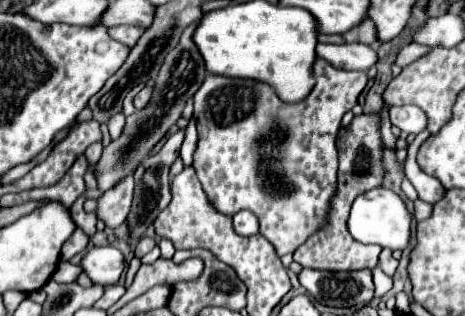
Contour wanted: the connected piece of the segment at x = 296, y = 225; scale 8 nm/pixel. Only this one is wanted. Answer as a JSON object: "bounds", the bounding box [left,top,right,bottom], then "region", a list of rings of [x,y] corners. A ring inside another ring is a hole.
{"bounds":[194,59,368,257],"region":[[[316,59],[314,65],[312,65],[312,77],[314,77],[314,89],[306,95],[304,101],[296,103],[296,105],[286,105],[282,103],[282,99],[274,93],[274,89],[270,89],[268,83],[262,83],[262,81],[254,81],[254,79],[232,79],[232,77],[222,77],[222,75],[208,75],[202,83],[202,87],[196,91],[194,95],[194,117],[196,117],[196,125],[198,125],[198,145],[196,145],[196,151],[194,151],[194,171],[196,171],[196,177],[198,181],[202,183],[206,195],[210,201],[214,201],[214,207],[224,213],[224,215],[234,215],[242,209],[248,209],[252,211],[256,217],[258,217],[258,223],[260,223],[260,235],[264,235],[276,249],[276,253],[282,257],[286,253],[292,253],[296,251],[318,227],[324,225],[326,221],[326,213],[328,213],[328,205],[330,205],[330,197],[334,195],[336,191],[336,171],[338,171],[338,149],[336,149],[336,139],[338,139],[338,131],[340,131],[340,121],[342,121],[342,115],[346,111],[350,111],[356,101],[358,101],[358,95],[362,93],[362,89],[366,87],[368,83],[368,77],[366,73],[358,73],[358,71],[342,71],[342,69],[336,69],[332,67],[328,61],[324,59]]]}

